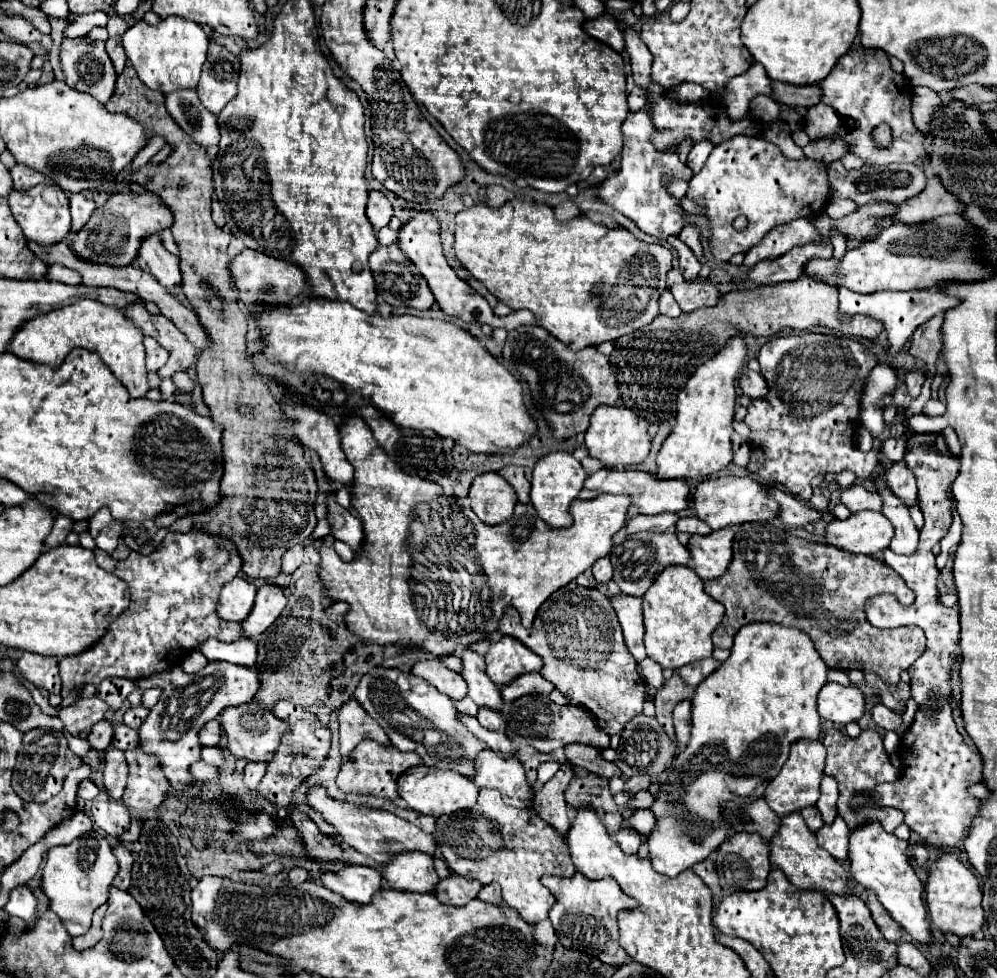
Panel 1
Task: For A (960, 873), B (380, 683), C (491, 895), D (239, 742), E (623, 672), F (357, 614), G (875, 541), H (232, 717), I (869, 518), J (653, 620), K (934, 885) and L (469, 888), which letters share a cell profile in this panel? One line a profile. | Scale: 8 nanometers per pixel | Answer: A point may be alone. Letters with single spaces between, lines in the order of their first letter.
A K
B
C
D H
E
F
G I
J
L

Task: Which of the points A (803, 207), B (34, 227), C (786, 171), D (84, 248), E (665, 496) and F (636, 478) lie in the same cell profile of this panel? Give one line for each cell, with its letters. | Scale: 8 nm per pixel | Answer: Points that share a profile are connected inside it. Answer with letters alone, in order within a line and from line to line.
A C
B
D
E F

